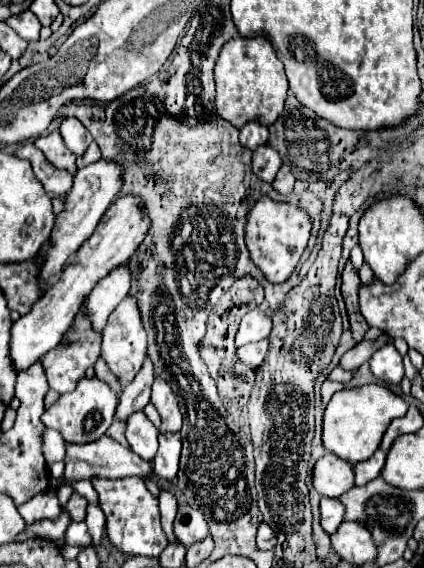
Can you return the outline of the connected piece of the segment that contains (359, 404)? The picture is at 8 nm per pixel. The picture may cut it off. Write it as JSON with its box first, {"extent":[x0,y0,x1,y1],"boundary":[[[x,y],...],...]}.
{"extent":[322,385,408,465],"boundary":[[[362,385],[352,389],[346,387],[334,393],[330,403],[326,405],[322,443],[328,451],[332,451],[334,455],[352,465],[366,461],[378,449],[388,423],[396,417],[404,417],[406,409],[408,403],[382,385]]]}

